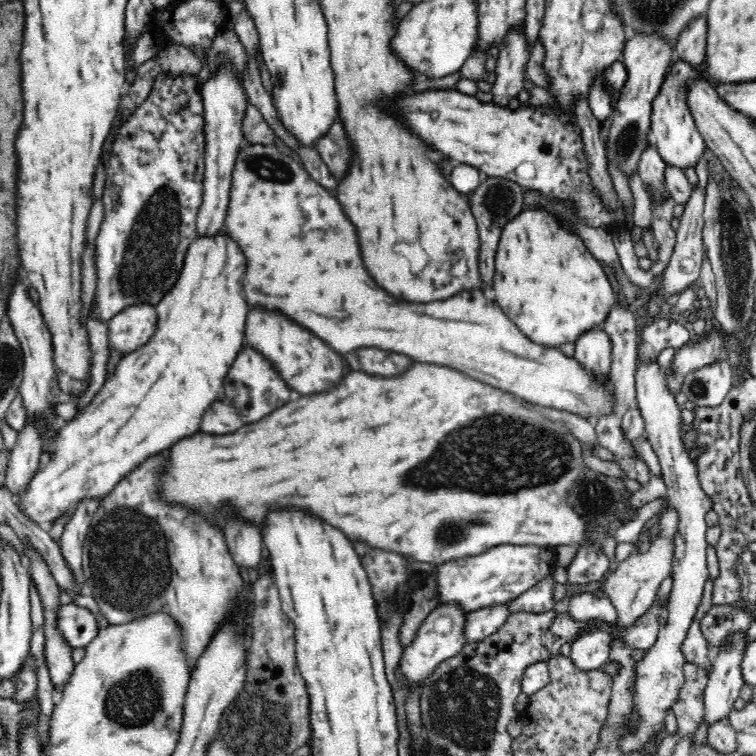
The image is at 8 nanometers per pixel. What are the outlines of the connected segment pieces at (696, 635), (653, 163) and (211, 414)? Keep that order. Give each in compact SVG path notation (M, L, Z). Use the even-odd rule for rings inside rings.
M708 601L698 606L687 636L682 641L682 655L684 655L684 659L690 663L694 663L694 665L706 667L708 674L710 668L712 668L714 650L708 647L708 642L702 635L700 626L702 618L705 616L705 613L708 613L710 608L712 608L712 604Z
M649 142L649 146L643 151L638 162L637 172L643 184L651 190L649 196L655 196L657 200L671 196L664 183L664 170L666 170L666 163L656 151L656 146Z
M214 401L200 424L200 430L210 434L228 434L244 426L240 420L241 416L236 412L234 406L225 401Z

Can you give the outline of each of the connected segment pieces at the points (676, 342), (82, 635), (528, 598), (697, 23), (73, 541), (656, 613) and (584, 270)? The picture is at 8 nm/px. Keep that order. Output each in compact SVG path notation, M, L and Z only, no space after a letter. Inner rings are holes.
M661 317L646 325L641 332L637 359L657 360L666 348L680 349L690 343L689 331L676 318Z
M73 602L60 605L57 609L56 629L73 649L85 648L97 637L101 624L88 609Z
M549 574L544 580L540 580L538 584L526 590L521 596L510 601L508 610L511 614L519 611L544 613L553 610L554 605L557 603L553 596L556 584L552 574Z
M706 14L694 18L684 30L678 34L674 52L684 62L692 66L703 66L707 47Z
M86 498L80 500L76 510L70 515L70 520L65 524L59 541L64 559L68 561L68 569L74 574L76 585L85 587L85 574L83 570L83 542L87 537L92 517L97 511L100 500Z
M669 599L666 600L665 604L655 600L646 614L640 616L630 628L612 625L610 627L612 638L621 639L621 642L628 648L642 648L642 650L647 651L657 639L660 632L659 619L666 616L668 602L670 602ZM660 605L666 605L665 609L662 609Z
M526 207L502 228L492 278L494 300L532 342L550 348L559 348L566 342L574 344L586 330L601 326L616 303L612 284L607 277L608 272L601 264L578 234L570 231L563 220L543 208Z

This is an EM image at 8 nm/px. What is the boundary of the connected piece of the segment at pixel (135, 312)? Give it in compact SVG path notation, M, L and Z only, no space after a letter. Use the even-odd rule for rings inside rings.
M134 304L107 321L108 345L121 356L139 350L154 336L158 313L151 304Z

